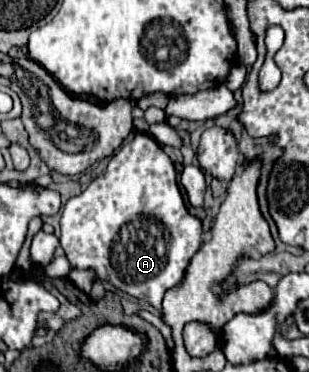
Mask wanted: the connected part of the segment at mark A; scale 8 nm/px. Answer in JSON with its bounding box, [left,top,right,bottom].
[59,133,201,309]

